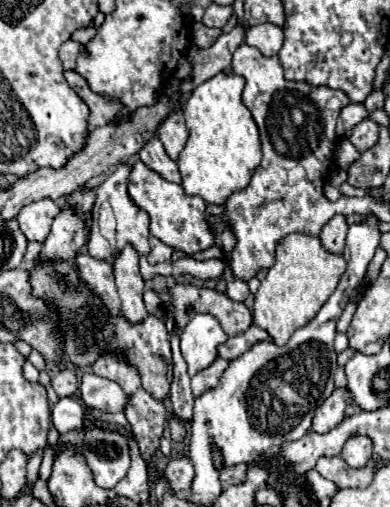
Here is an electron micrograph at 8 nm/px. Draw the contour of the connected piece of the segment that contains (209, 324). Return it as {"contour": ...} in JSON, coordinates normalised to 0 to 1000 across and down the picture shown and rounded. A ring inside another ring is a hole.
{"contour":[[[503,621],[462,657],[462,692],[482,716],[482,740],[492,744],[533,724],[559,700],[559,680],[579,669],[585,661],[574,661],[549,621]]]}

